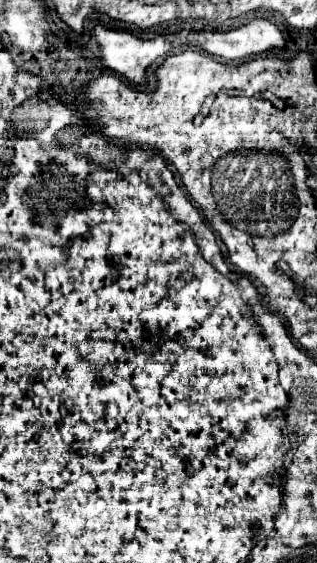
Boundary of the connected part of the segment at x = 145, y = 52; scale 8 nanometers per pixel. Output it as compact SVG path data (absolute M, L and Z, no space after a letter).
M96 26L96 38L102 50L102 64L126 76L132 84L146 84L146 70L156 62L156 58L166 56L170 50L163 35L142 40L130 32L112 32Z

